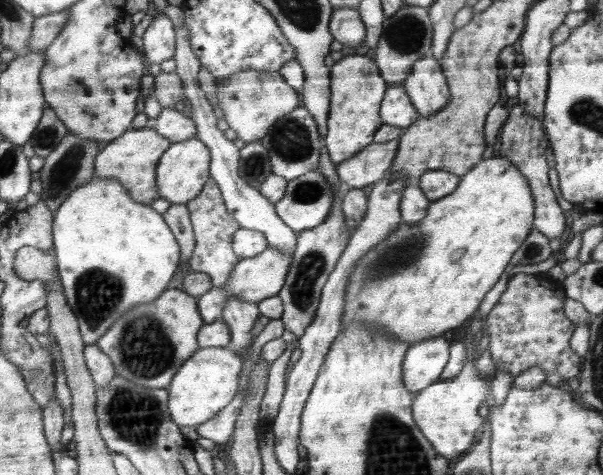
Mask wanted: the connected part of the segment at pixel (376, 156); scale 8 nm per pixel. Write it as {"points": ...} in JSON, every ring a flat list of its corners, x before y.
{"points":[[399,138,386,143,373,141,366,149,360,150,354,158,339,163,337,171,340,182,360,189,378,182,394,165,398,157,399,143]]}

